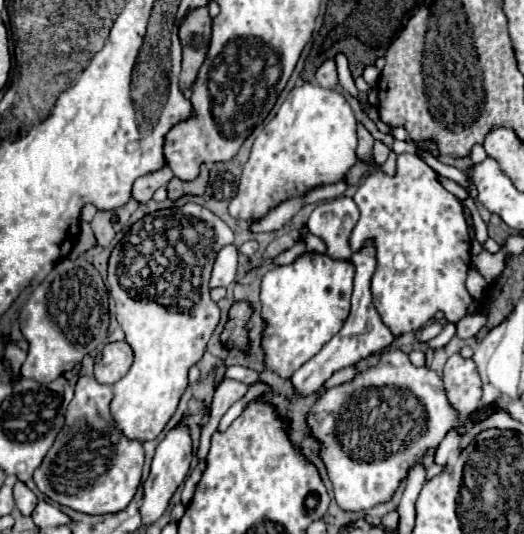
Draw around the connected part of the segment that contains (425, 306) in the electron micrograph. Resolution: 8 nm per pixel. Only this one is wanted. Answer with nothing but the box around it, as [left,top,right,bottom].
[348,154,472,334]

